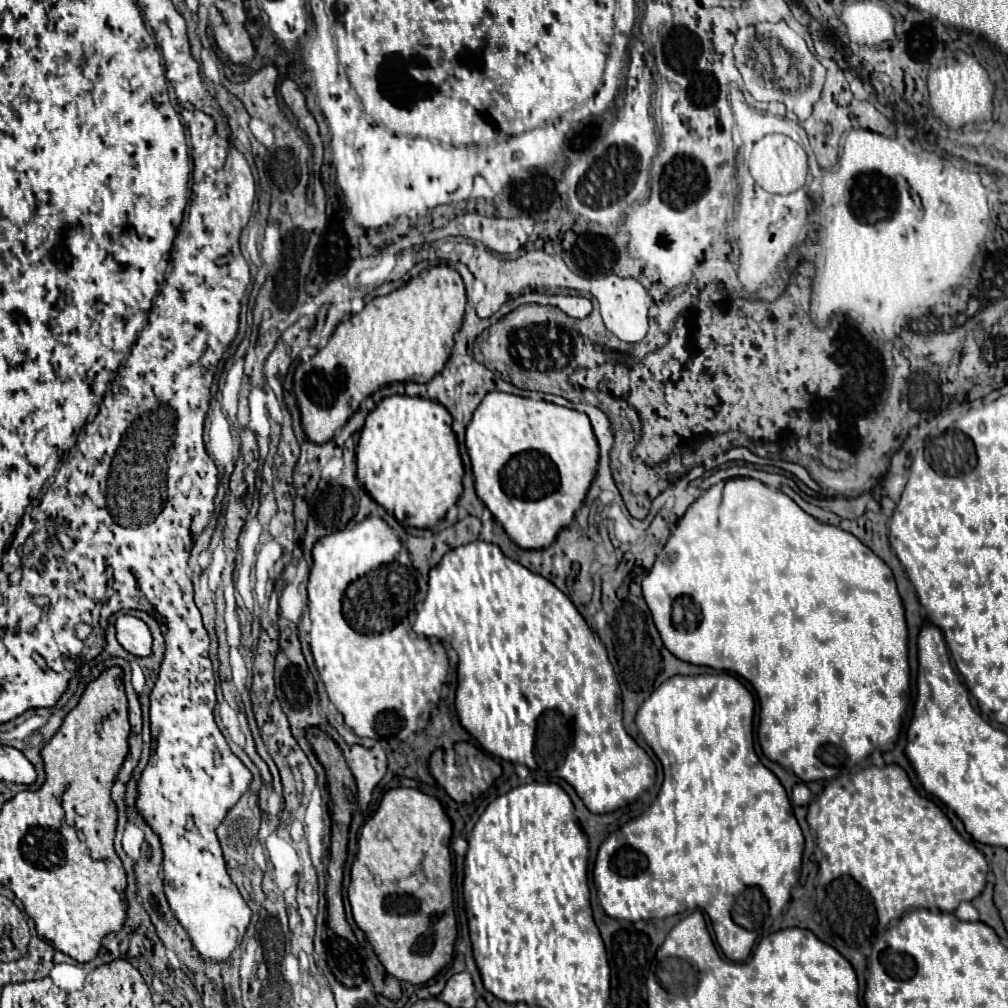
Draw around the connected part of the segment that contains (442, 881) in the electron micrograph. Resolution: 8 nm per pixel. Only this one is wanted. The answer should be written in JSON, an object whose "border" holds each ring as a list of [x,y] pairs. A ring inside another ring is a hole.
{"border":[[[391,789],[383,795],[375,815],[363,825],[357,841],[359,851],[351,867],[349,903],[357,927],[367,935],[379,961],[393,977],[409,983],[425,983],[439,973],[451,959],[453,943],[457,937],[453,891],[451,891],[451,861],[449,861],[451,821],[447,819],[441,803],[419,789]],[[415,879],[417,889],[407,889],[403,881]]]}

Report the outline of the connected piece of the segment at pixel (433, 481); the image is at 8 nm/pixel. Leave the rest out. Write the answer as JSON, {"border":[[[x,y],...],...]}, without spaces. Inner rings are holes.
{"border":[[[407,395],[385,397],[367,415],[355,453],[357,481],[403,525],[435,527],[463,491],[463,461],[451,431],[451,415],[441,403]]]}

